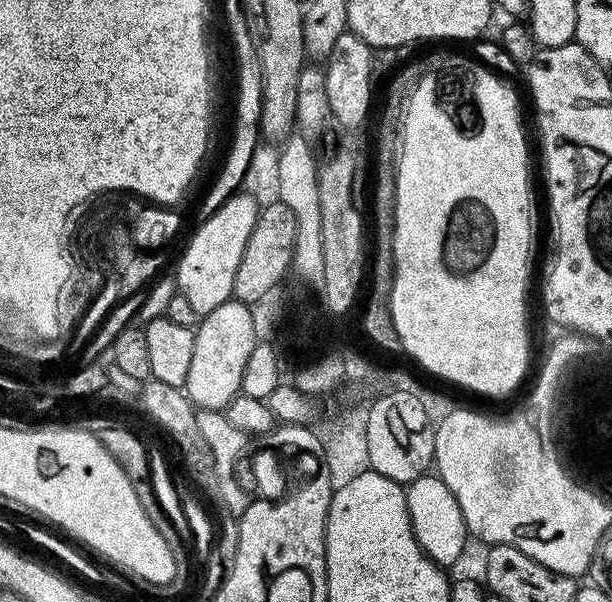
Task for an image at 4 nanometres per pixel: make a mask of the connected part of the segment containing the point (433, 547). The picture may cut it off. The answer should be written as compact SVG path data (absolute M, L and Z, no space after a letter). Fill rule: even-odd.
M437 474L418 476L412 484L406 485L407 509L411 519L411 529L424 554L440 566L455 564L463 556L463 547L469 541L465 514L453 498L453 490Z

